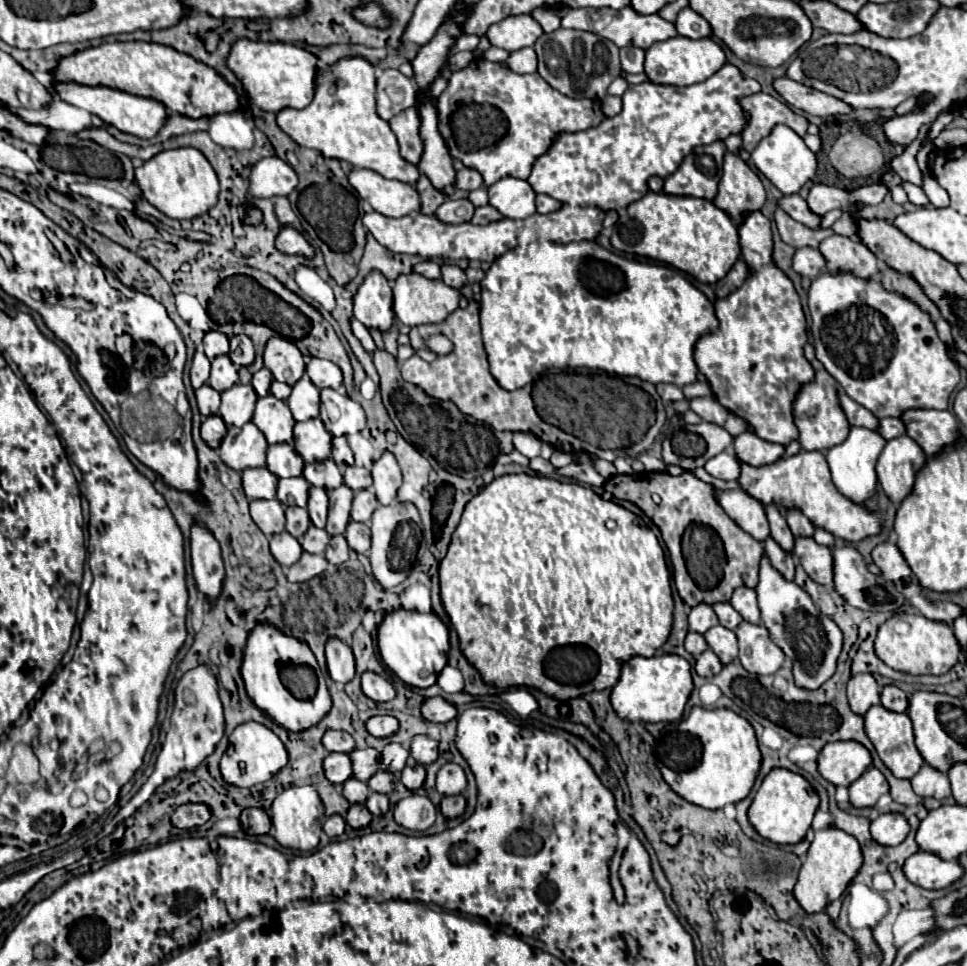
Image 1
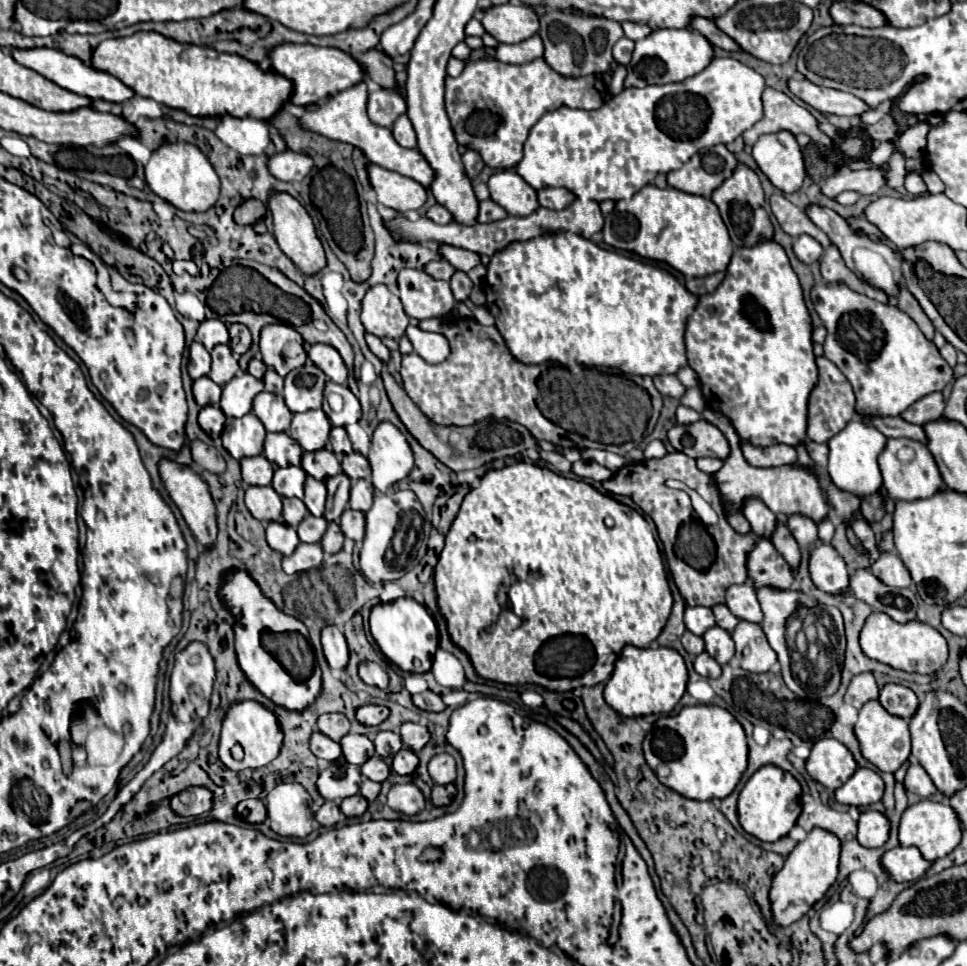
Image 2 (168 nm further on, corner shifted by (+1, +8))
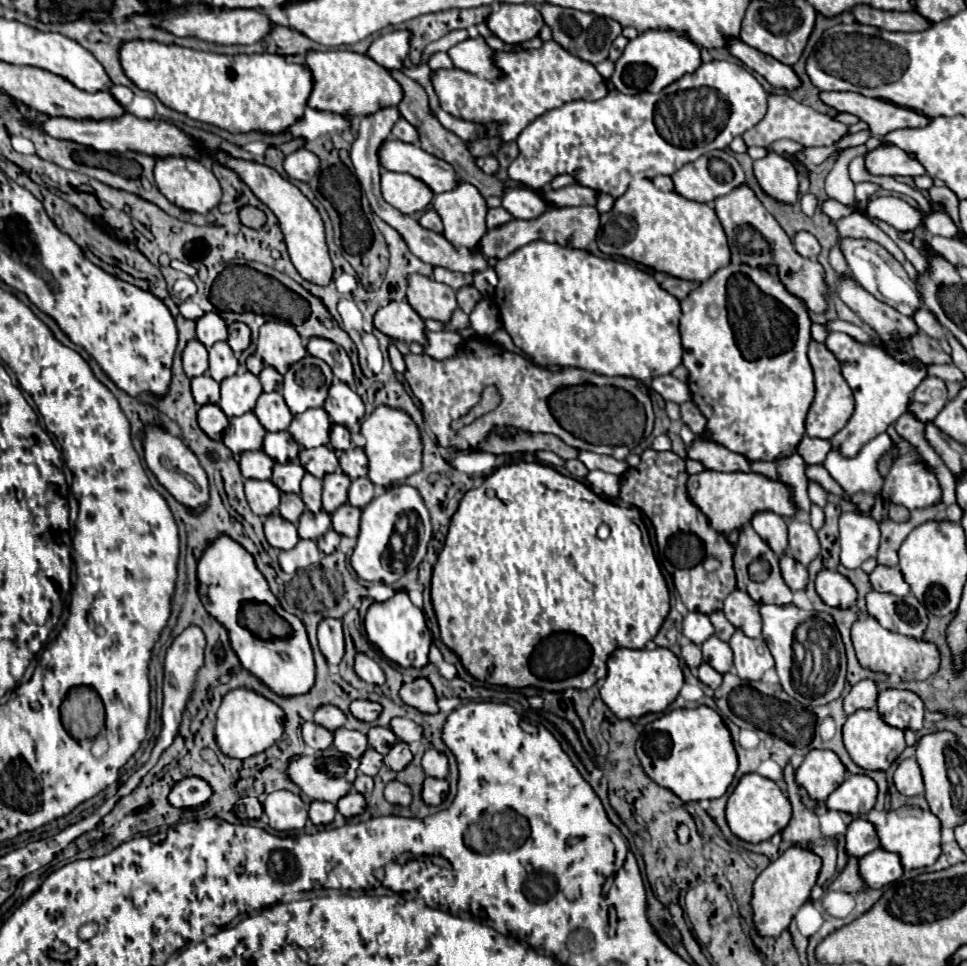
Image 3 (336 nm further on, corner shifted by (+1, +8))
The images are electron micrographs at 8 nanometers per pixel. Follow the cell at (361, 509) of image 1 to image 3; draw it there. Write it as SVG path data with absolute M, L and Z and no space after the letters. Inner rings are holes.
M362 477L362 479L354 479L350 489L348 489L348 503L362 509L366 507L374 497L374 485L368 477Z

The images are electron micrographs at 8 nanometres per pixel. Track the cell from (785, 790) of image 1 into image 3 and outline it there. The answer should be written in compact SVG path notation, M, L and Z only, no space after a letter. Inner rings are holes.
M748 773L740 779L740 783L736 785L736 789L730 793L728 803L726 803L726 823L730 827L730 831L748 843L760 843L760 841L768 841L772 835L780 833L792 815L792 807L788 797L780 791L780 787L758 775L758 773Z

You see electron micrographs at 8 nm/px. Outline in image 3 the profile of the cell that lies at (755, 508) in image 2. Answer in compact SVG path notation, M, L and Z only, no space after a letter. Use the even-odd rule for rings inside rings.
M770 511L756 513L752 517L752 527L762 537L762 541L768 543L768 547L776 555L786 553L786 549L788 549L788 529L786 529L786 521L780 515L770 513Z

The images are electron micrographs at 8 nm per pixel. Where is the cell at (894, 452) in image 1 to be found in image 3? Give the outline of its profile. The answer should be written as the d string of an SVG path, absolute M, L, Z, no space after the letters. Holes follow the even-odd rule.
M888 429L892 441L900 447L900 455L894 459L886 479L884 479L884 493L890 497L892 503L898 503L898 505L904 505L908 507L910 511L912 509L926 509L926 507L932 507L932 505L938 505L940 503L940 497L942 497L942 489L938 485L938 479L934 473L926 471L926 465L922 461L922 457L918 455L918 451L904 439L898 437L898 433L894 429Z

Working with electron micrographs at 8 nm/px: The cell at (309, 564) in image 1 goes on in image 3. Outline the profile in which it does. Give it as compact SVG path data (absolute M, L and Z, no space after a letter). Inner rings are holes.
M298 541L298 545L294 549L278 553L280 567L286 573L296 573L298 569L318 563L318 559L320 559L320 551L316 547L316 541Z

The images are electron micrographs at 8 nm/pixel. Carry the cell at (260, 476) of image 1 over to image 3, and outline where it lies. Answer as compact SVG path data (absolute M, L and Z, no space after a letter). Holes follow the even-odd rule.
M264 451L242 453L240 471L246 479L270 479L274 461Z

